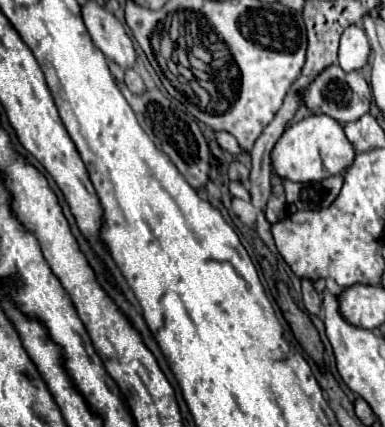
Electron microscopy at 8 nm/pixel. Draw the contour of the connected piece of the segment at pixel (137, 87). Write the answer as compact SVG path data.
M132 68L124 70L124 82L126 82L128 90L134 92L134 94L142 94L142 92L146 90L146 88L144 88L144 82L142 82L142 78L140 78L140 74L138 74L136 70L132 70Z

